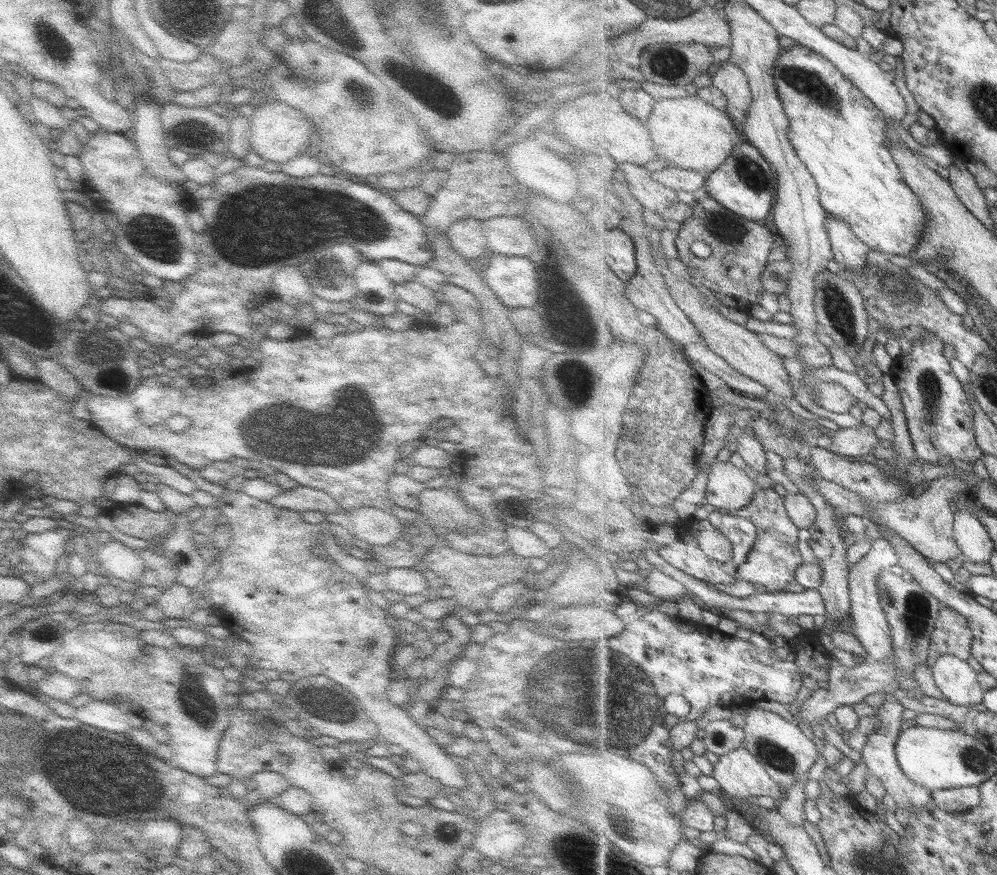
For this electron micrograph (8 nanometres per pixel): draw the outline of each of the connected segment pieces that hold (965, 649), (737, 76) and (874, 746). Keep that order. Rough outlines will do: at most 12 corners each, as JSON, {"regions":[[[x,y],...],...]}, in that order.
{"regions":[[[944,607],[928,665],[944,654],[968,661],[975,635],[966,616]],[[727,60],[712,80],[727,111],[746,125],[754,96],[744,69]],[[895,693],[878,709],[878,730],[861,753],[887,794],[916,816],[933,792],[912,782],[896,748],[904,704]]]}

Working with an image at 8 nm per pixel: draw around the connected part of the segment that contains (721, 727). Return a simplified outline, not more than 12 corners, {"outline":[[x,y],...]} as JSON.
{"outline":[[732,719],[704,728],[708,750],[724,756],[745,743]]}

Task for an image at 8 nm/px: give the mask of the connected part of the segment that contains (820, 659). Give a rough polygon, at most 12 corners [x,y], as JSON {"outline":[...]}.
{"outline":[[814,631],[789,640],[795,663],[817,682],[830,682],[830,660]]}

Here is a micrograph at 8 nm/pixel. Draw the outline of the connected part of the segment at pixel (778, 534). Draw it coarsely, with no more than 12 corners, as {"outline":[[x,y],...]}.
{"outline":[[771,486],[736,511],[758,527],[738,580],[786,591],[801,528]]}

